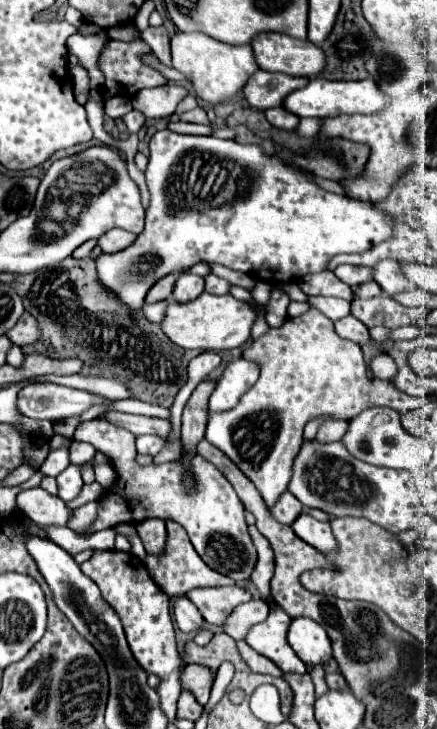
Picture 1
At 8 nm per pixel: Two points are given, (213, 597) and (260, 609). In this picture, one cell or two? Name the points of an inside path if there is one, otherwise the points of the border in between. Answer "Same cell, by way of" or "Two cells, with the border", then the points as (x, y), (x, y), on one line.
Two cells, with the border (220, 630), (227, 623), (228, 616), (231, 616), (232, 612), (240, 604), (248, 603), (252, 599)

